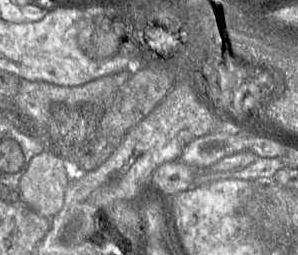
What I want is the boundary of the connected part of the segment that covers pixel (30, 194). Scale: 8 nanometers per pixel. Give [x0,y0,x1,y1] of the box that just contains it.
[18,152,69,218]

